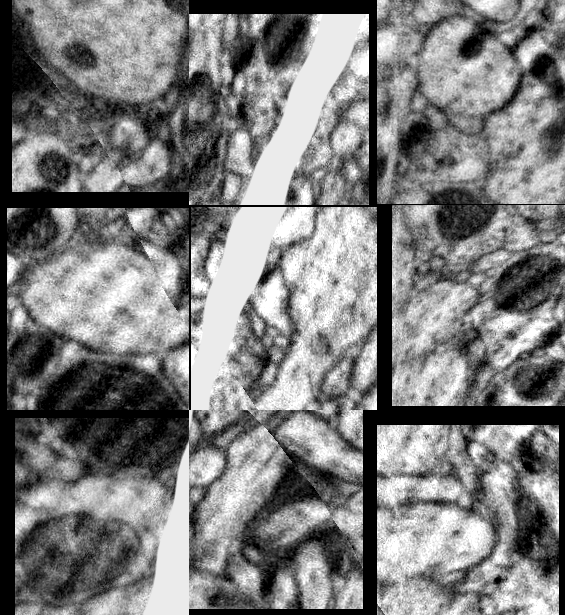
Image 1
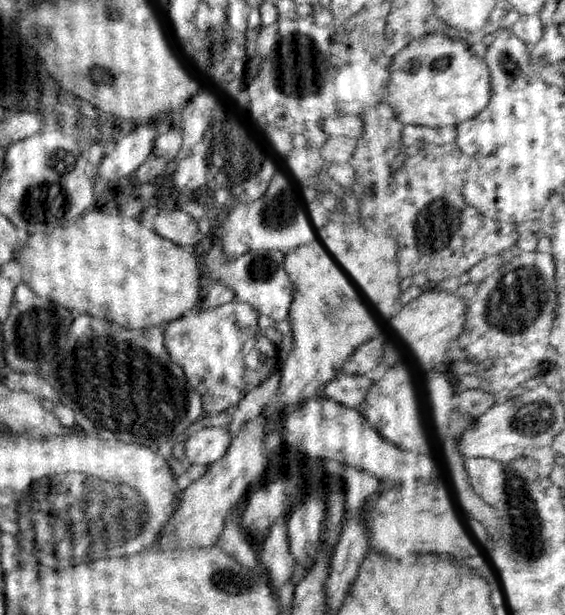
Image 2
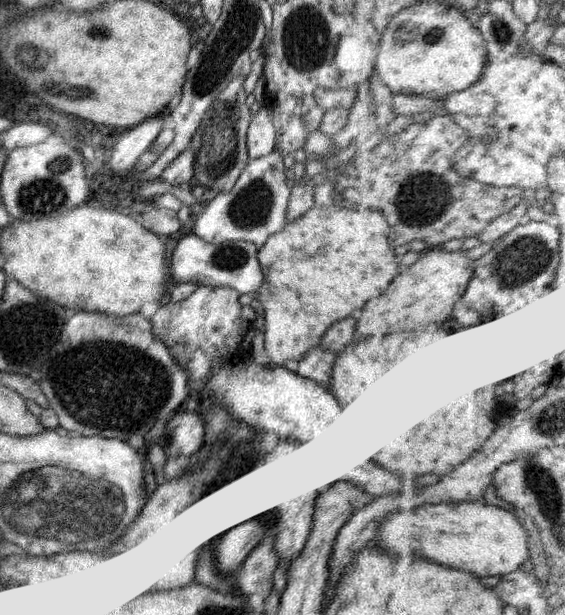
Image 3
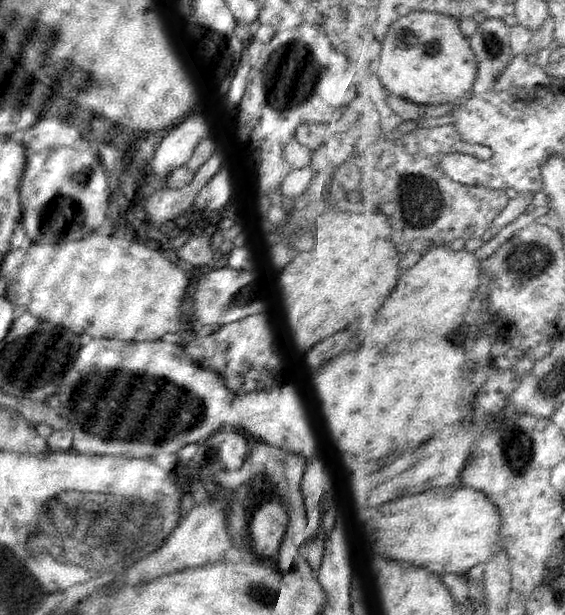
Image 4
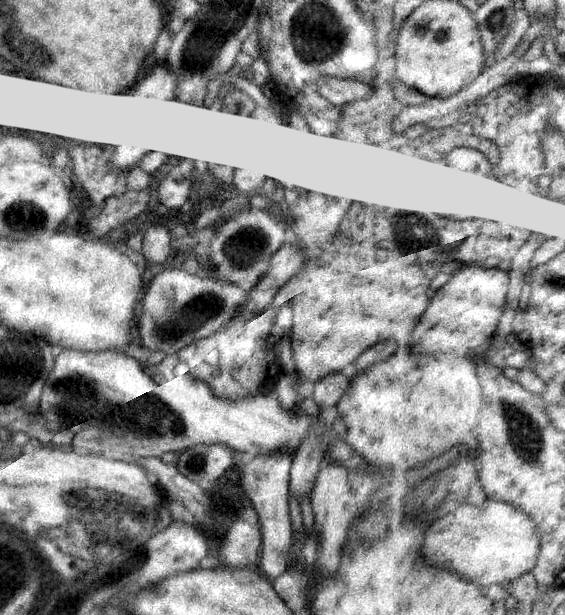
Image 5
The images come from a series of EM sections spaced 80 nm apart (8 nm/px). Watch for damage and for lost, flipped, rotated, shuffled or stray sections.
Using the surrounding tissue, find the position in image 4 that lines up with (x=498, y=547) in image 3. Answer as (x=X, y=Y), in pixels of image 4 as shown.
(x=452, y=541)

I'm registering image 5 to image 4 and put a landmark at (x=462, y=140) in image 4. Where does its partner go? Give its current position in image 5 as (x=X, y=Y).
(x=473, y=136)

